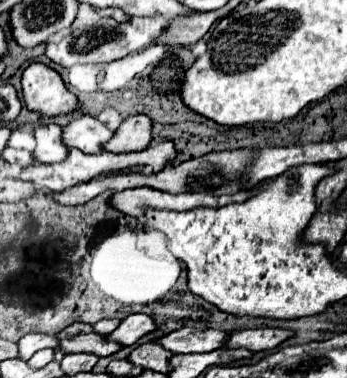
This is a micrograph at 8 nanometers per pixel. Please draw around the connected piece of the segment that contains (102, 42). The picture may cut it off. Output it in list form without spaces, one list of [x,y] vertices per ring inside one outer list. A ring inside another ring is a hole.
[[[153,16],[153,18],[133,18],[127,24],[119,24],[111,18],[97,18],[95,22],[89,24],[73,24],[73,28],[59,40],[59,42],[49,42],[45,56],[63,66],[71,68],[75,64],[101,64],[101,62],[113,62],[119,58],[125,58],[151,42],[159,38],[163,28],[167,26],[167,20],[163,16]]]

